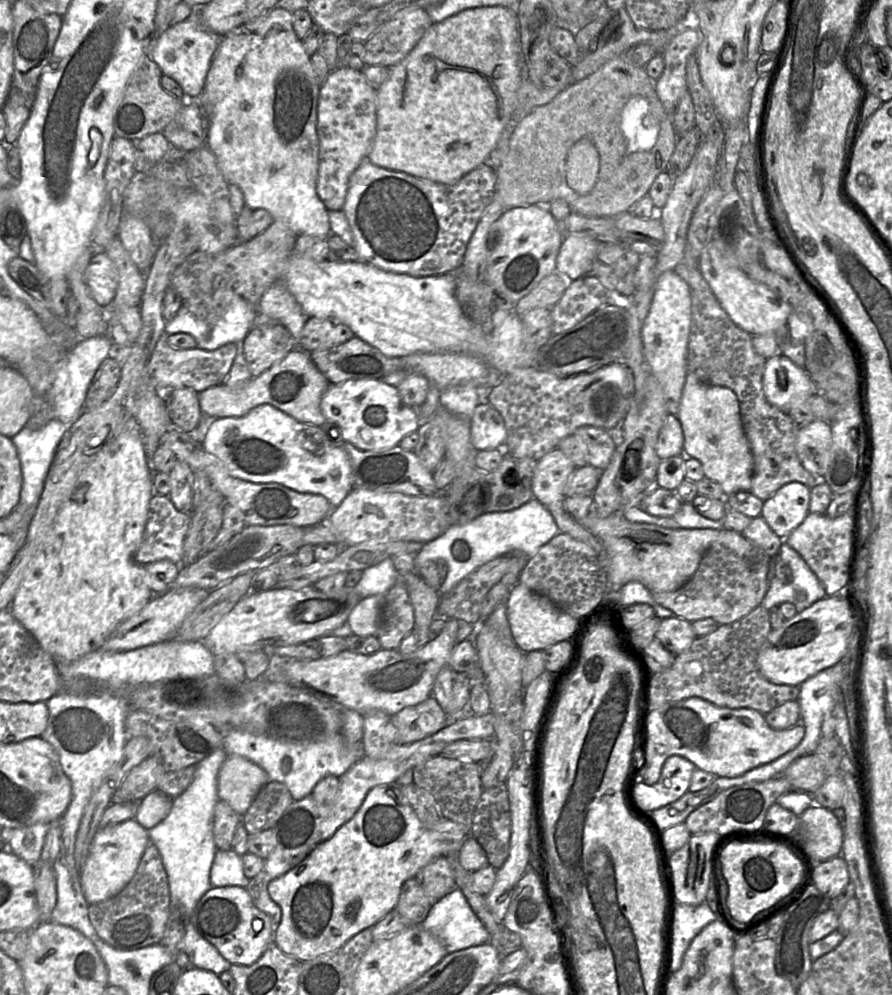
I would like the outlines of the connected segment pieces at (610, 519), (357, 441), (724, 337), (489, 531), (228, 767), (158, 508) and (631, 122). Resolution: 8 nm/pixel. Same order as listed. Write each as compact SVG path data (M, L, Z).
M595 504L590 513L578 522L603 542L607 556L608 584L612 590L618 590L630 581L638 581L650 591L678 590L693 576L703 555L720 534L719 530L714 529L670 529L655 524L630 522L623 514L616 513L601 518L595 515Z
M356 379L330 384L321 398L320 408L327 420L339 426L343 440L361 450L376 451L392 448L399 445L404 436L417 431L420 427L417 410L403 403L397 387L381 379Z
M683 256L673 271L685 280L691 293L688 372L695 373L707 384L731 389L739 401L740 417L754 460L750 491L765 501L790 482L813 487L821 479L802 466L796 453L800 426L785 410L773 406L765 398L762 376L767 359L754 350L752 335L732 321L703 278L698 265L688 264Z
M534 498L514 510L483 514L469 523L448 527L440 537L425 543L422 549L415 554L416 570L425 561L431 560L437 563L438 560L444 560L447 563L448 571L438 590L442 596L467 575L503 554L522 552L533 557L558 533L560 529L553 515Z
M227 754L218 774L219 801L228 803L244 816L261 789L270 782L268 774L257 764Z
M152 495L142 543L136 553L136 561L142 565L167 559L178 565L184 554L184 540L191 524L191 513L179 511L169 496Z
M619 55L599 68L593 74L580 81L573 81L566 89L561 91L549 103L536 107L525 116L516 126L509 145L509 151L497 170L497 184L495 198L505 209L518 206L548 205L555 199L564 200L571 208L571 211L589 217L615 217L618 214L627 212L633 204L648 195L648 190L656 177L666 171L668 162L673 154L677 136L674 130L671 115L665 110L656 90L655 81L645 71L645 68L635 66L626 56Z

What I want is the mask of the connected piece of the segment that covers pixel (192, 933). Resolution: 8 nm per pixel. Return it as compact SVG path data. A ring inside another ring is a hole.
M191 923L186 926L182 951L188 955L192 967L211 971L217 975L228 971L232 965L197 932Z

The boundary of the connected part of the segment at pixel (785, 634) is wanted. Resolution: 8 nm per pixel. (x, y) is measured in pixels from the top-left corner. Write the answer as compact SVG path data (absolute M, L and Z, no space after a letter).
M843 593L827 596L796 613L792 618L785 619L780 628L771 629L757 657L758 669L772 683L799 687L808 678L839 662L847 652L852 634L852 617Z

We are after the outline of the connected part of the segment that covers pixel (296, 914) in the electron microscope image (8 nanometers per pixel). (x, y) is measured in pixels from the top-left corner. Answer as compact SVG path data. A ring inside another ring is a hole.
M397 784L381 785L373 788L366 795L356 814L348 822L342 825L331 838L318 845L298 866L269 883L269 895L282 910L281 922L278 928L276 928L274 931L274 943L279 947L279 949L282 950L284 954L300 960L300 962L314 959L318 956L341 948L352 937L367 928L374 927L390 911L395 909L399 901L402 886L407 880L415 877L423 867L428 865L434 859L447 855L457 855L464 841L469 835L470 833L467 828L444 817L442 817L435 826L426 828L420 822L412 807L402 796Z

